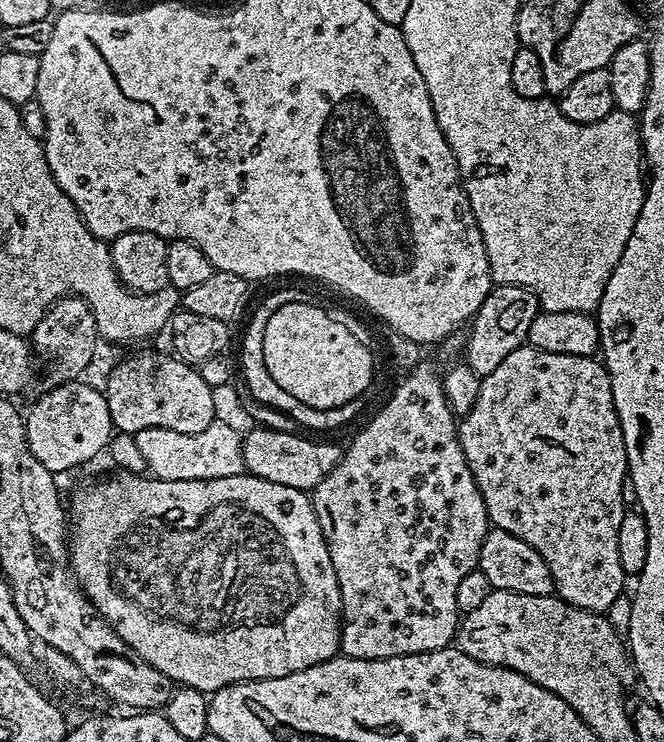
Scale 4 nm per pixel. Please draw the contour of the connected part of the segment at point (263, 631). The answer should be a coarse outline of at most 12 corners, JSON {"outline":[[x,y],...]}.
{"outline":[[123,470],[66,560],[211,694],[340,652],[307,491]]}

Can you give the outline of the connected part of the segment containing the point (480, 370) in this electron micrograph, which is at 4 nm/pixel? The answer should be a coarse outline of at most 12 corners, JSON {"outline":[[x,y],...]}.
{"outline":[[497,284],[470,321],[463,359],[481,378],[525,347],[540,302]]}

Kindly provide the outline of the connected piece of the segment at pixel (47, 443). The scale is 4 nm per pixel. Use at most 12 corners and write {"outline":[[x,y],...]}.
{"outline":[[60,384],[26,412],[30,450],[68,472],[109,447],[99,387]]}

